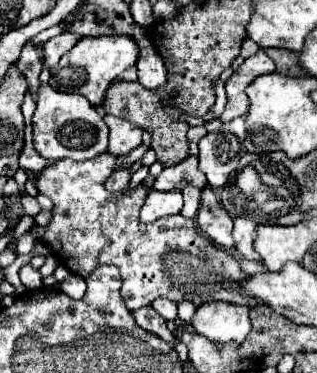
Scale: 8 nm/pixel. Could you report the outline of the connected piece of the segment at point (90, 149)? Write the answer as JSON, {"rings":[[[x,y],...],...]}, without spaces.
{"rings":[[[40,87],[38,105],[32,117],[34,123],[34,149],[48,161],[92,159],[108,147],[108,127],[96,109],[82,97],[72,93],[60,93],[52,87]]]}

